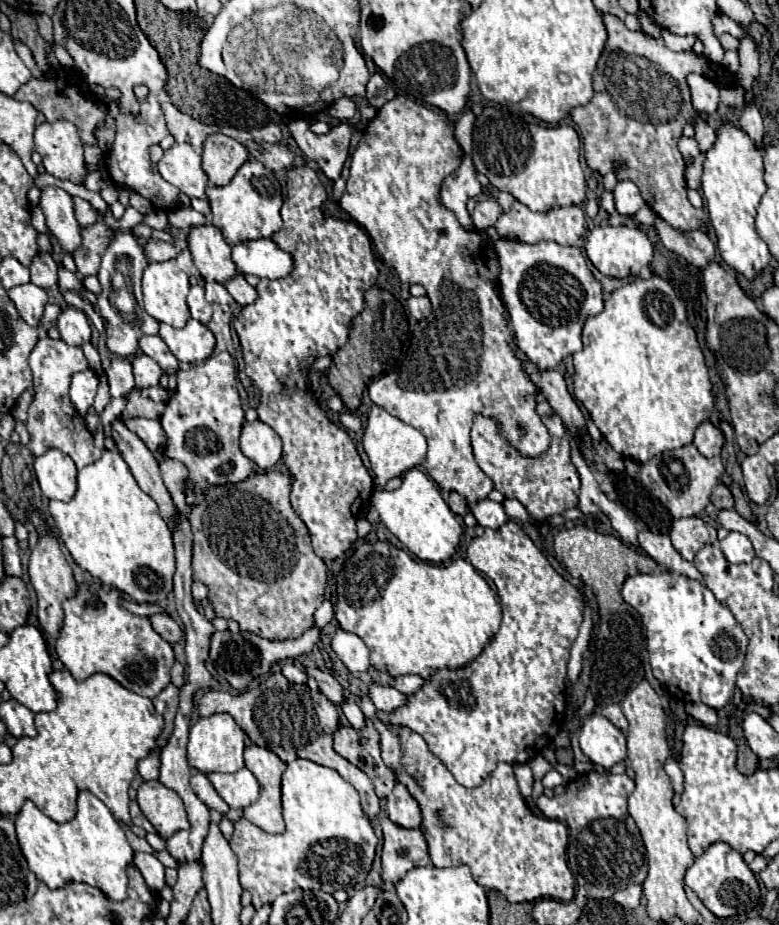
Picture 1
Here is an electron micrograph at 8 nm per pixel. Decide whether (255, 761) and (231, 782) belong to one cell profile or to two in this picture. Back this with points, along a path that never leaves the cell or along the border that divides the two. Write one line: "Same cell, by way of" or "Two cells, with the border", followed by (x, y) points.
Two cells, with the border (244, 810), (258, 800), (260, 790), (258, 780), (245, 766)

